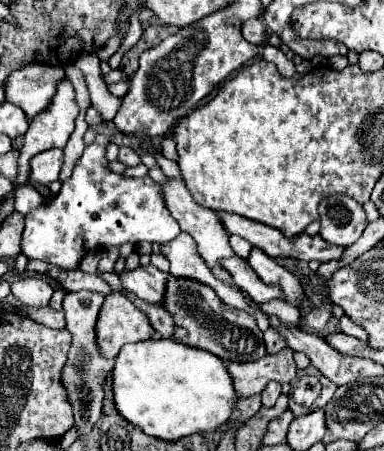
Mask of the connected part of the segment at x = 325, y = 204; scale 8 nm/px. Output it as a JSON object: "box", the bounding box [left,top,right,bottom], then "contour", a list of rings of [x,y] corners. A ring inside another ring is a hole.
{"box":[318,194,368,246],"contour":[[[344,194],[324,198],[318,210],[322,224],[320,236],[330,244],[338,246],[354,244],[368,224],[362,206]]]}

